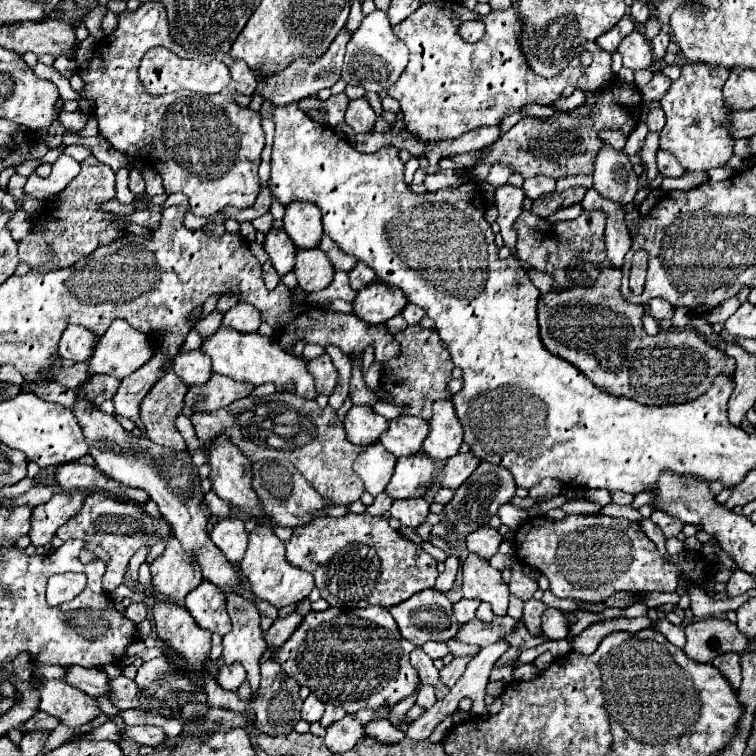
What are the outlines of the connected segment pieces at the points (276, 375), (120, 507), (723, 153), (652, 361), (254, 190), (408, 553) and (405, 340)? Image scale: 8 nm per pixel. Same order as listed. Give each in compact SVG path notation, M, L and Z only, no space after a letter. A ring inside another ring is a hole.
M220 326L218 332L212 338L202 342L200 350L210 356L212 370L216 374L224 374L224 376L230 376L234 380L250 382L254 386L274 382L278 390L282 390L286 382L294 382L298 396L302 396L302 398L316 398L314 380L312 380L310 374L306 374L306 362L302 358L296 358L296 356L284 352L274 338L260 336L258 332L242 334L238 330Z
M92 492L86 498L86 504L84 504L82 512L78 516L74 516L74 520L68 520L56 532L56 536L60 540L80 538L84 542L94 542L102 550L106 550L110 560L108 560L106 572L103 576L103 588L106 592L112 592L116 586L122 584L124 572L128 568L128 562L136 554L136 550L150 548L158 540L168 540L172 536L172 528L164 518L152 518L150 514L148 514L148 526L146 526L146 512L144 512L144 508L140 504L122 502L122 500L108 498L102 492ZM146 530L148 530L148 542L146 542Z
M684 62L680 70L680 78L672 82L670 92L660 100L660 106L666 112L666 126L660 132L660 148L674 154L688 172L724 166L734 154L734 138L730 136L732 110L726 108L722 100L722 86L728 80L728 68Z
M602 268L600 276L586 288L572 288L570 292L548 292L538 300L538 322L540 322L540 338L548 352L560 356L578 368L584 376L588 376L596 386L614 394L632 398L636 402L648 406L666 406L680 404L686 400L694 400L706 392L714 380L714 376L724 374L733 376L734 358L712 346L702 334L696 330L682 332L660 332L658 336L648 336L642 326L644 306L630 304L620 294L622 272L618 268Z
M146 2L146 4L140 4L140 8L136 12L122 12L118 16L118 28L114 32L114 38L108 38L104 42L104 54L106 54L104 60L96 56L90 60L90 68L82 70L80 76L86 82L86 88L80 96L94 102L94 116L100 126L100 134L108 140L108 144L114 150L124 152L134 158L144 158L148 164L152 164L152 168L156 168L164 178L166 194L184 192L188 196L190 208L196 216L212 216L226 206L234 206L240 210L254 206L256 196L260 192L258 166L262 160L260 152L264 148L264 132L260 126L262 118L258 112L252 112L250 108L242 108L242 106L234 104L232 92L236 90L240 94L254 94L256 84L258 84L256 76L250 72L250 68L246 68L246 62L242 62L242 60L236 62L230 58L230 54L218 52L218 54L210 54L204 58L220 60L228 66L228 70L232 74L232 82L224 88L224 92L200 96L194 92L180 90L180 92L172 92L172 94L164 94L164 96L152 96L142 86L140 78L138 78L138 68L140 68L142 56L154 46L170 48L179 57L193 59L193 54L185 52L183 48L178 48L174 44L174 40L170 40L166 10L162 8L162 4Z
M346 514L342 518L318 518L314 524L308 524L306 528L296 528L292 534L292 540L286 542L286 560L300 568L310 572L316 578L316 588L320 590L322 598L330 606L338 608L368 608L368 606L396 606L410 596L434 588L434 582L438 578L436 560L426 554L420 546L404 538L398 530L390 528L388 520L382 516L370 516L370 514Z
M408 326L406 330L398 332L394 340L400 344L400 354L386 362L382 368L380 386L390 396L390 404L402 406L402 414L420 416L424 420L432 418L432 404L436 400L450 400L452 394L448 392L448 382L452 380L454 362L450 360L448 348L438 338L436 330L422 328L422 326Z

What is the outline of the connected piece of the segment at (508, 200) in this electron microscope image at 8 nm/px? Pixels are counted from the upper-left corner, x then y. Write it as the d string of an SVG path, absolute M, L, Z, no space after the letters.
M500 186L496 188L496 208L498 208L498 224L500 224L500 234L504 238L504 244L513 250L513 255L516 254L516 239L517 233L514 228L516 218L522 212L522 200L524 200L524 192L520 188L514 186Z

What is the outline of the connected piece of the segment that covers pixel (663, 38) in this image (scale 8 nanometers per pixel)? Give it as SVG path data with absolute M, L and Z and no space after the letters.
M660 32L660 34L658 34L656 38L652 38L650 42L652 42L652 52L654 52L654 56L656 56L656 58L664 58L666 46L668 46L668 42L670 42L670 36L668 36L666 32Z

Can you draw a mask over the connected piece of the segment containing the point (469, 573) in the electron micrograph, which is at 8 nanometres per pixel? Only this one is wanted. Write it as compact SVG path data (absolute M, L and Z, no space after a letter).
M470 554L464 562L464 582L462 594L464 598L476 598L488 602L492 612L498 616L506 614L508 608L508 586L502 580L502 572L494 570L486 560L480 556Z

